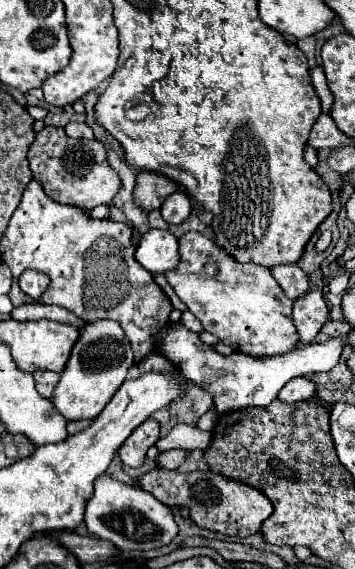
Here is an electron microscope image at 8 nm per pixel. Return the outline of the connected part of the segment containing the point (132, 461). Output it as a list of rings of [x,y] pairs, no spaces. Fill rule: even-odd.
[[[147,419],[145,423],[141,423],[141,427],[137,427],[137,431],[133,431],[133,435],[129,435],[129,439],[121,445],[119,457],[127,467],[141,467],[145,461],[145,453],[151,445],[157,443],[159,439],[159,423],[155,419]]]

